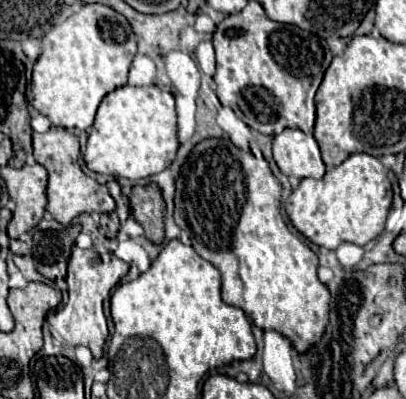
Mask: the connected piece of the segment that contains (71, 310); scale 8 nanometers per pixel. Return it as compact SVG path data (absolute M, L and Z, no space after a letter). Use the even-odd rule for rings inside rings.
M72 247L66 276L69 299L66 304L61 304L60 309L51 311L47 315L51 335L61 345L67 345L67 347L85 345L91 349L95 359L101 359L103 347L109 335L103 303L107 297L110 297L111 289L119 283L119 279L127 275L127 271L129 271L129 265L111 253L97 253L93 249Z

